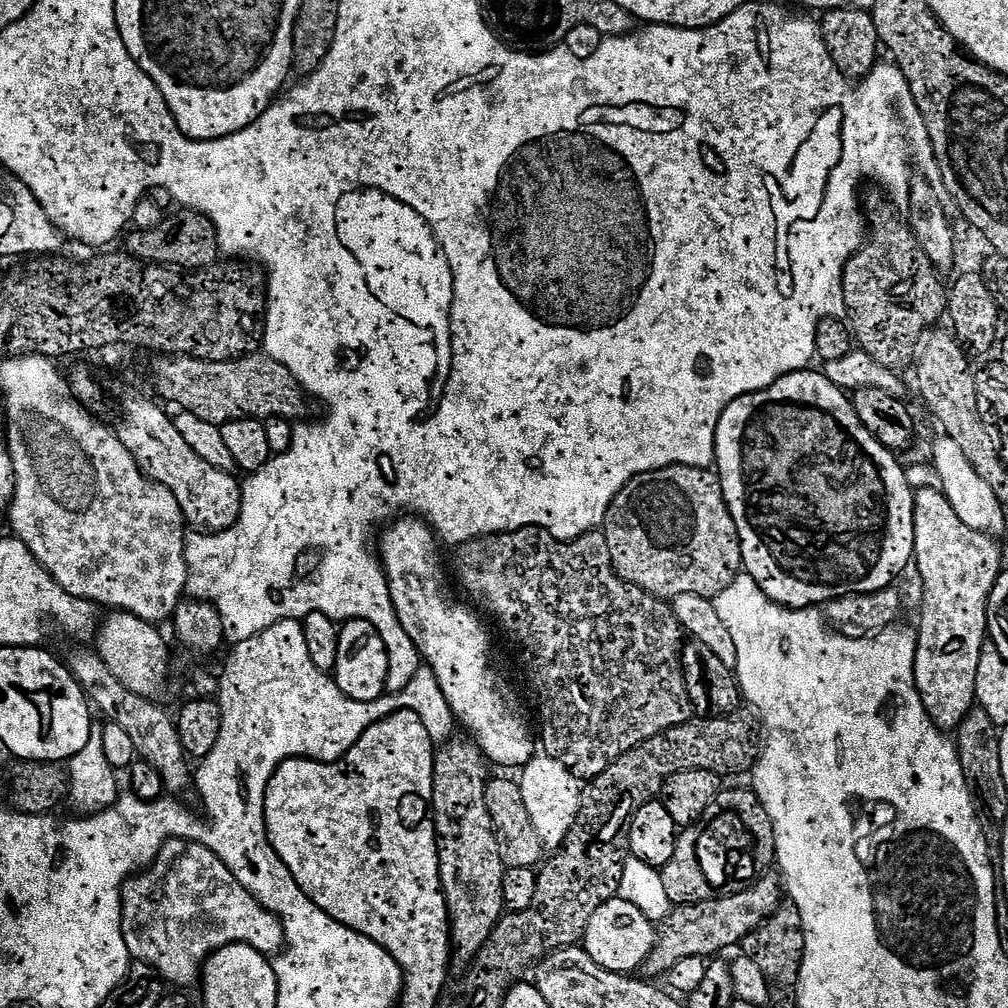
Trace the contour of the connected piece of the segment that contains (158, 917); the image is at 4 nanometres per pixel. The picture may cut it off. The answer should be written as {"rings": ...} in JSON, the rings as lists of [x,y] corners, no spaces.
{"rings":[[[167,840],[162,846],[162,850],[157,854],[156,861],[124,883],[120,897],[122,898],[122,934],[126,938],[129,957],[131,957],[133,961],[149,964],[157,968],[169,985],[192,984],[195,980],[197,983],[197,981],[201,979],[204,963],[207,962],[209,956],[213,956],[218,950],[222,950],[222,946],[249,944],[254,950],[265,954],[279,953],[281,949],[285,947],[284,925],[280,917],[264,907],[259,900],[252,897],[251,894],[240,885],[238,878],[234,878],[234,874],[229,870],[227,863],[221,860],[215,852],[212,852],[206,846],[195,844],[193,840]]]}

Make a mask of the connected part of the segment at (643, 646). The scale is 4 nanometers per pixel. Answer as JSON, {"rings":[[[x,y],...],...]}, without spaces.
{"rings":[[[520,528],[517,532],[496,532],[493,536],[479,536],[467,540],[465,544],[459,545],[457,552],[460,552],[456,556],[456,568],[460,571],[461,586],[500,623],[501,630],[508,635],[509,642],[516,647],[516,652],[520,655],[520,664],[524,667],[524,676],[528,679],[533,694],[540,699],[538,736],[542,741],[543,751],[558,762],[562,762],[562,766],[570,769],[581,782],[590,781],[598,774],[602,774],[619,756],[634,750],[647,739],[693,719],[694,711],[687,694],[684,667],[681,664],[686,633],[672,612],[669,601],[652,596],[646,590],[626,582],[613,570],[610,550],[603,531],[593,530],[576,540],[556,540],[542,528]]]}

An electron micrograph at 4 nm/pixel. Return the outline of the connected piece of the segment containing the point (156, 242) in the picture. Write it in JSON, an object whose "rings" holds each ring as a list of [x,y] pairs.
{"rings":[[[176,210],[173,216],[165,218],[153,228],[144,228],[141,232],[129,231],[127,255],[143,260],[149,266],[163,266],[177,270],[203,270],[211,268],[218,254],[218,234],[215,226],[200,212]]]}

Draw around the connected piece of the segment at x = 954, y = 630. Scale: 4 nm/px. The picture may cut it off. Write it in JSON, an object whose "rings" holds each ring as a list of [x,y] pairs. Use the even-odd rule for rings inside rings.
{"rings":[[[939,487],[924,488],[914,496],[914,568],[920,571],[924,583],[924,605],[920,608],[920,624],[916,634],[916,657],[914,678],[920,692],[922,706],[939,728],[955,730],[966,718],[966,714],[977,703],[975,683],[979,659],[982,658],[983,644],[988,635],[987,602],[996,579],[999,578],[1000,548],[997,537],[987,532],[972,530],[954,514],[954,506]]]}

